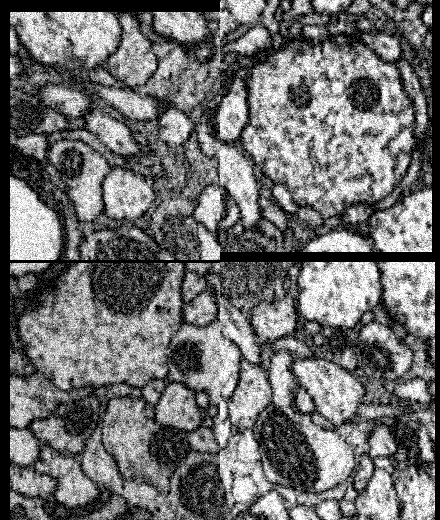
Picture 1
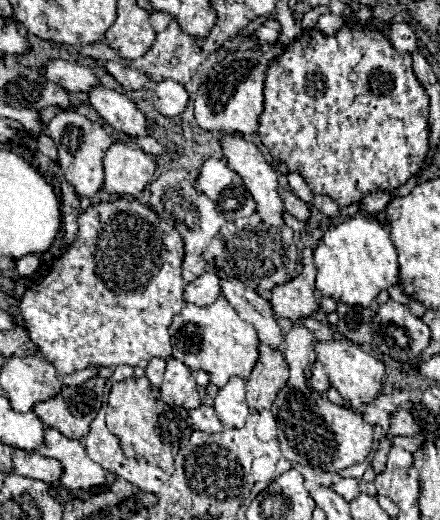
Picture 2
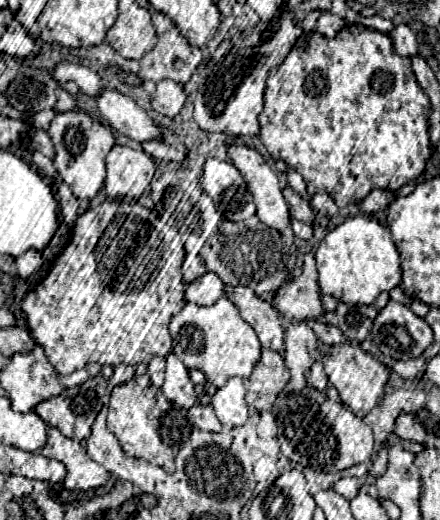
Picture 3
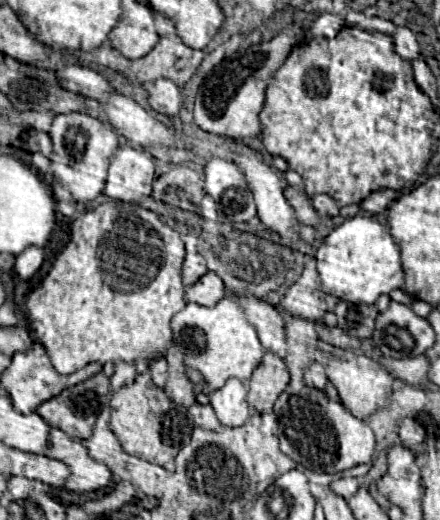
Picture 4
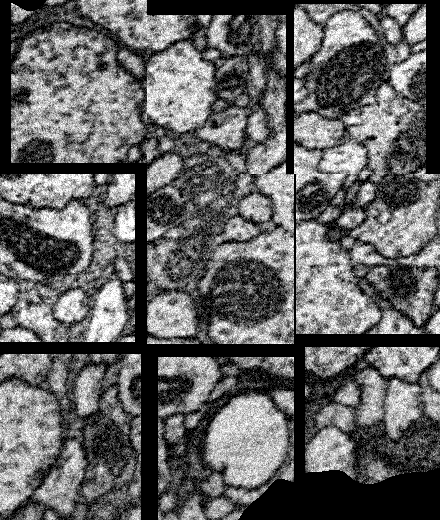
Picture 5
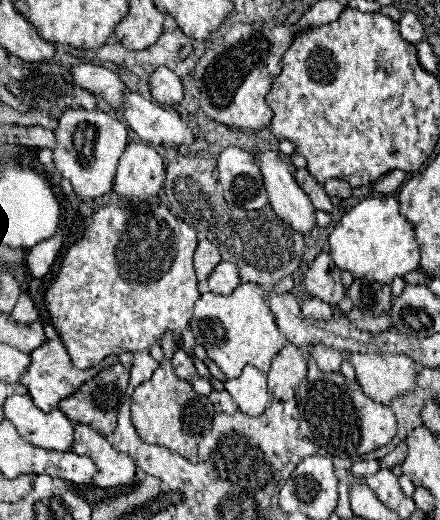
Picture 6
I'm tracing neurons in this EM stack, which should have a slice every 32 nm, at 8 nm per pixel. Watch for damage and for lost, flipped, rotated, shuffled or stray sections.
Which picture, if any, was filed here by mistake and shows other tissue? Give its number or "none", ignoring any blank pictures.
none

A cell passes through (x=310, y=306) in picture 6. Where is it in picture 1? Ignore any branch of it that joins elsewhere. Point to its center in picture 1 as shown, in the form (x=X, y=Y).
(x=301, y=455)

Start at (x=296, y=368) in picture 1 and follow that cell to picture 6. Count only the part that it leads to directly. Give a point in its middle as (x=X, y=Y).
(x=384, y=378)

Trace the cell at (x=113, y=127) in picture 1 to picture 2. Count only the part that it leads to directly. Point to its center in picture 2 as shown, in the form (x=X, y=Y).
(x=122, y=114)

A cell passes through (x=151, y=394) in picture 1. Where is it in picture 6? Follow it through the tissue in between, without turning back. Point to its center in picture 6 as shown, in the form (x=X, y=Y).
(x=182, y=361)

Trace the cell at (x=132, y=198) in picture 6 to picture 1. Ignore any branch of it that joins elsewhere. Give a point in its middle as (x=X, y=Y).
(x=126, y=195)

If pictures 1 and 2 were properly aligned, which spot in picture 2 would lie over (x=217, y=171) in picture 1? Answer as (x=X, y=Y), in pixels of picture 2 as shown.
(x=215, y=141)

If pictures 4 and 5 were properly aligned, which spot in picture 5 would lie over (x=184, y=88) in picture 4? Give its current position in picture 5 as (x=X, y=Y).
(x=57, y=288)

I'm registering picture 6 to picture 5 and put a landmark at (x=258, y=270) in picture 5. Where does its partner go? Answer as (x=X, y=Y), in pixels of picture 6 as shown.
(x=162, y=265)

